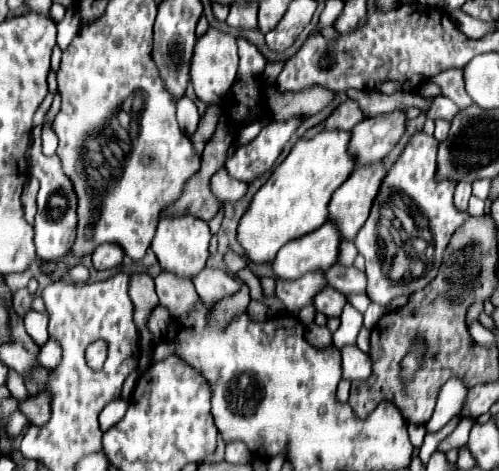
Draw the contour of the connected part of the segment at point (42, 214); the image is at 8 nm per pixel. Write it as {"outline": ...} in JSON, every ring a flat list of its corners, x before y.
{"outline":[[41,127,31,131,31,145,27,149,29,173,39,179,39,193,37,193,37,215,35,215,35,251,41,261,51,261,63,257,67,247,71,247,71,239,75,237,75,191,71,191,71,181,59,171,59,157,45,157,41,153]]}

